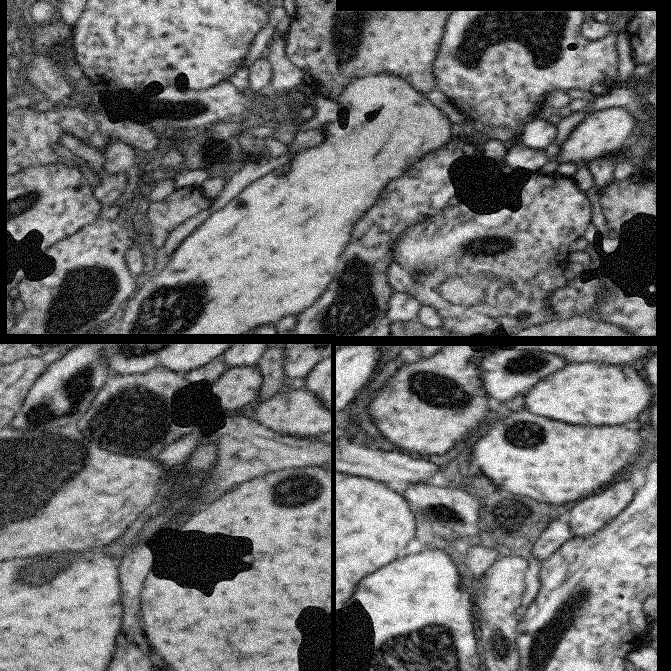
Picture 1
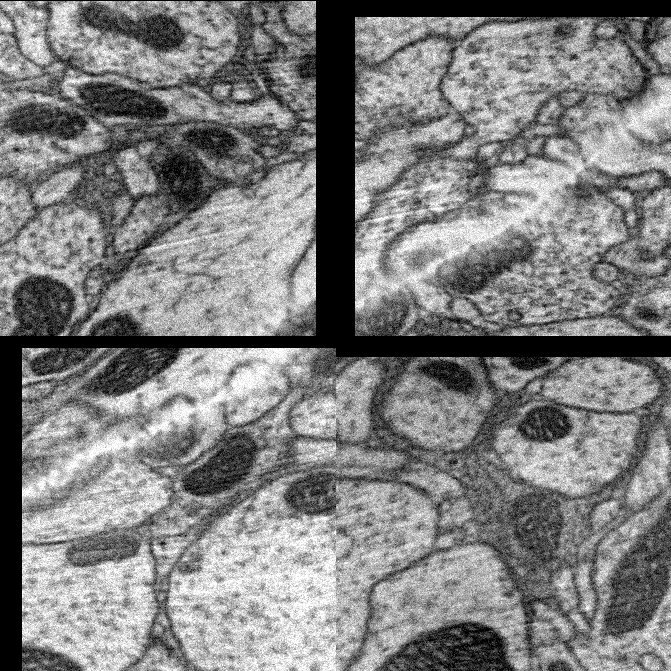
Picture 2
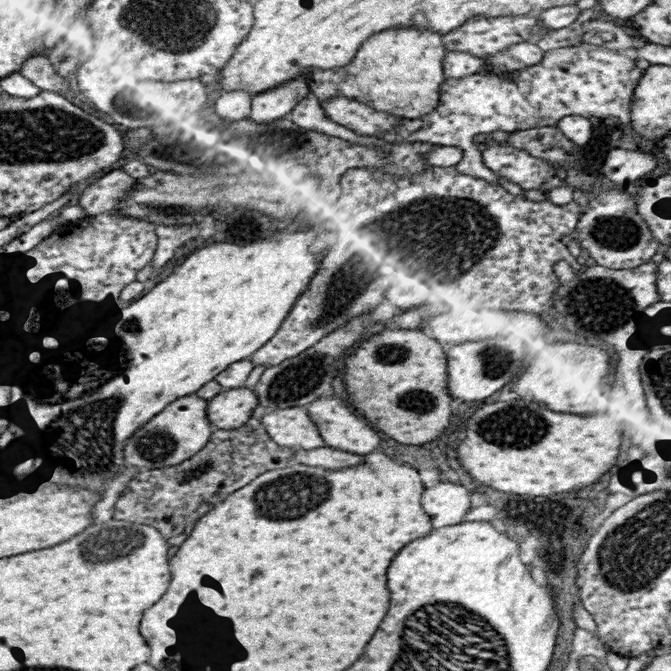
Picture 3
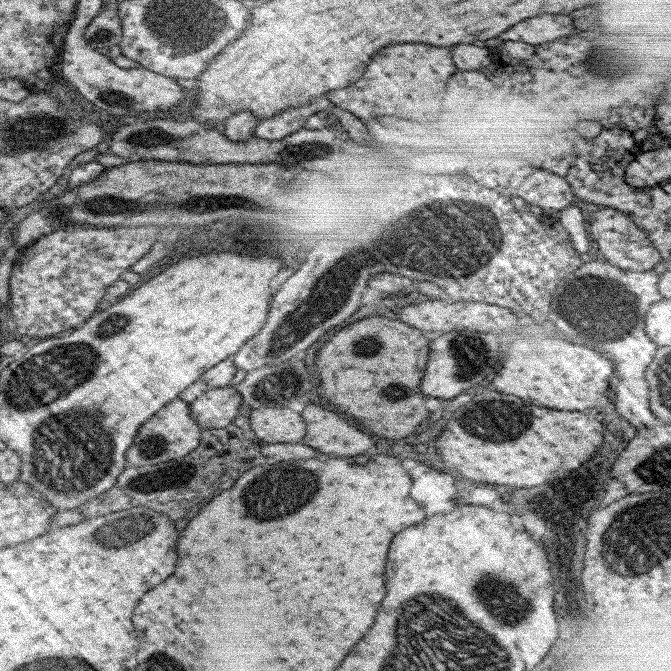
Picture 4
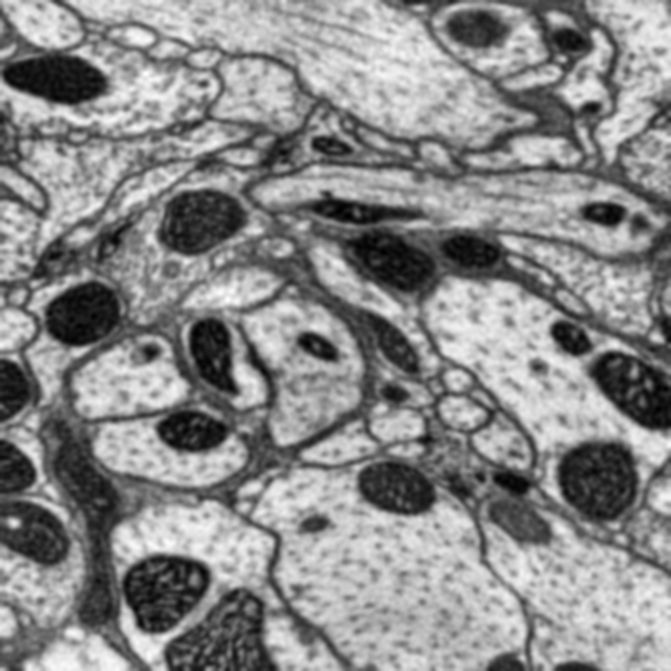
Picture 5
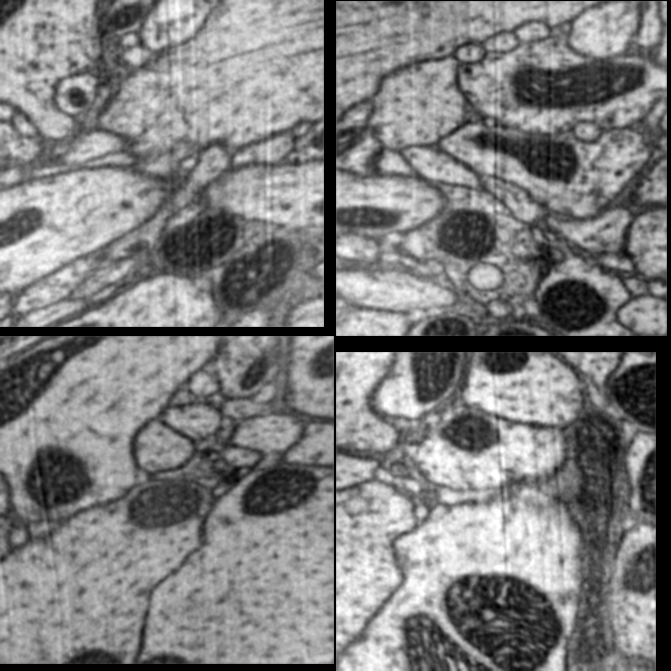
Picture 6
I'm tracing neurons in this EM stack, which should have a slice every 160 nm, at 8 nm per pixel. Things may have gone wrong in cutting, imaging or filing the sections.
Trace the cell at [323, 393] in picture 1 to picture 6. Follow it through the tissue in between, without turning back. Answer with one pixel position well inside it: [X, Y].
[323, 444]

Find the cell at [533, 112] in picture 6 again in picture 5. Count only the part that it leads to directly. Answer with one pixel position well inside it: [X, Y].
[116, 92]

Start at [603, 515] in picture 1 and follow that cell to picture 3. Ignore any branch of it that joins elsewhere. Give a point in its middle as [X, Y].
[604, 303]

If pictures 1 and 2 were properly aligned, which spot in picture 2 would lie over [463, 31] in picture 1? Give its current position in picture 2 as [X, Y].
[477, 52]

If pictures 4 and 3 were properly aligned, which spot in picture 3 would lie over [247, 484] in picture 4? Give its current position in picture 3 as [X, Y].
[256, 490]

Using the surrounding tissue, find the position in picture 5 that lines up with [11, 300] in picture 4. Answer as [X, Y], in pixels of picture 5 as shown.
[662, 302]

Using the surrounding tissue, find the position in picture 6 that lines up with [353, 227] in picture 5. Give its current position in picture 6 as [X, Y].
[293, 225]

